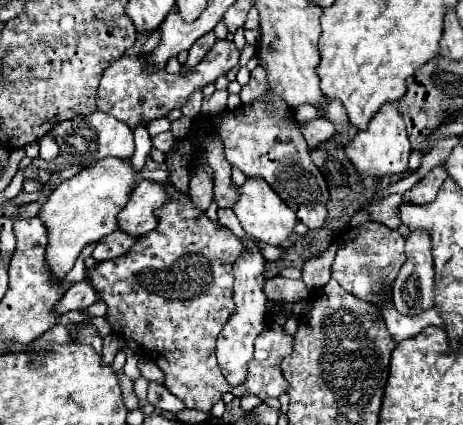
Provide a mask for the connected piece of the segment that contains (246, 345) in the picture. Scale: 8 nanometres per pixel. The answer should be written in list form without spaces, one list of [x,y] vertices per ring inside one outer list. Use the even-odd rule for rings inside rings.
[[[240,238],[240,242],[244,244],[244,252],[236,258],[234,262],[234,302],[236,302],[236,312],[230,316],[230,320],[226,322],[224,330],[218,336],[218,346],[216,346],[216,358],[218,358],[218,366],[224,374],[224,378],[228,380],[230,386],[238,386],[244,384],[246,380],[246,372],[248,372],[248,362],[254,356],[254,340],[256,336],[262,332],[262,322],[264,322],[264,314],[266,314],[266,294],[264,294],[264,256],[260,246],[250,240],[250,238]]]

